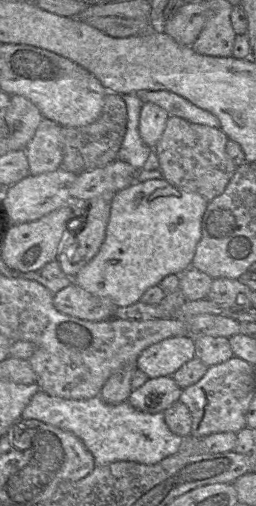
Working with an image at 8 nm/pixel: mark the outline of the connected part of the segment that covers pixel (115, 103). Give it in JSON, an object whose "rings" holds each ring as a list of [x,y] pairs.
{"rings":[[[107,92],[100,116],[92,123],[77,127],[62,127],[61,148],[63,159],[59,169],[75,174],[103,167],[118,159],[127,126],[127,107],[121,94]]]}

